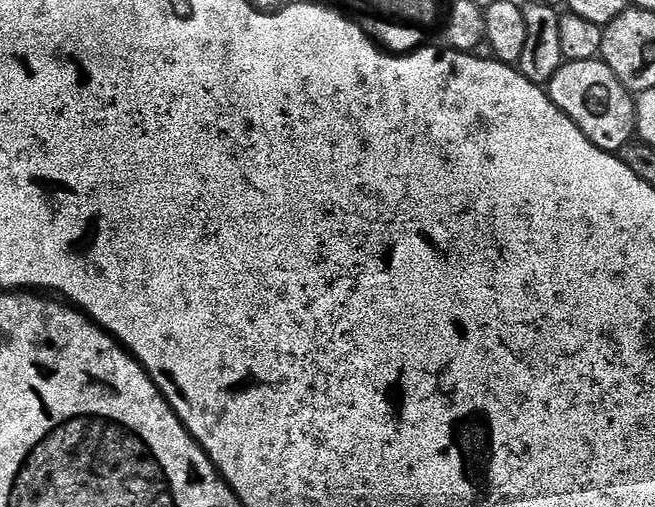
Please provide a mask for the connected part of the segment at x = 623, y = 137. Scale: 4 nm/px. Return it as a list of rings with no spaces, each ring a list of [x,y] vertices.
[[[603,60],[565,62],[546,86],[546,91],[561,112],[576,123],[578,130],[582,130],[584,137],[598,150],[618,154],[633,139],[636,130],[633,97]]]

